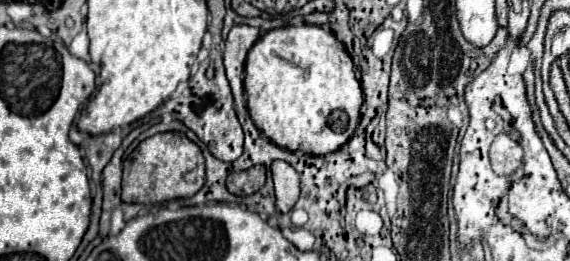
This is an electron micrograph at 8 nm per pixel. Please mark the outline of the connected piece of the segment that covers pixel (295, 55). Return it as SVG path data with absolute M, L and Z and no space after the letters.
M290 25L262 35L246 59L244 95L254 125L272 143L288 151L304 151L310 155L328 155L340 149L358 127L360 107L364 103L364 91L356 77L352 57L344 45L336 41L334 33L320 25Z

